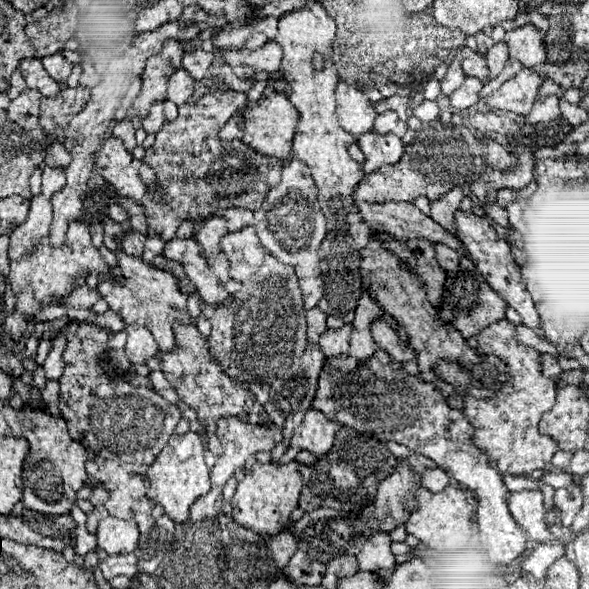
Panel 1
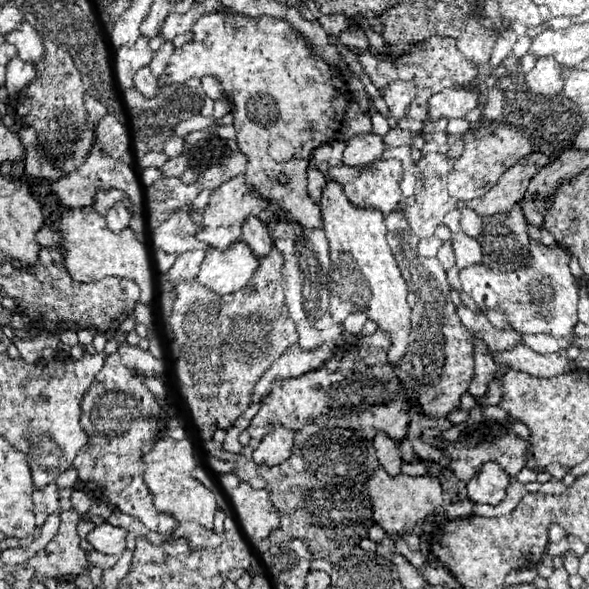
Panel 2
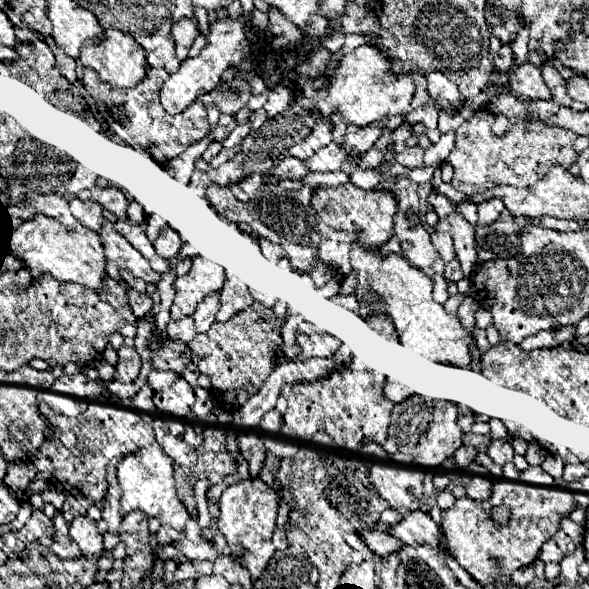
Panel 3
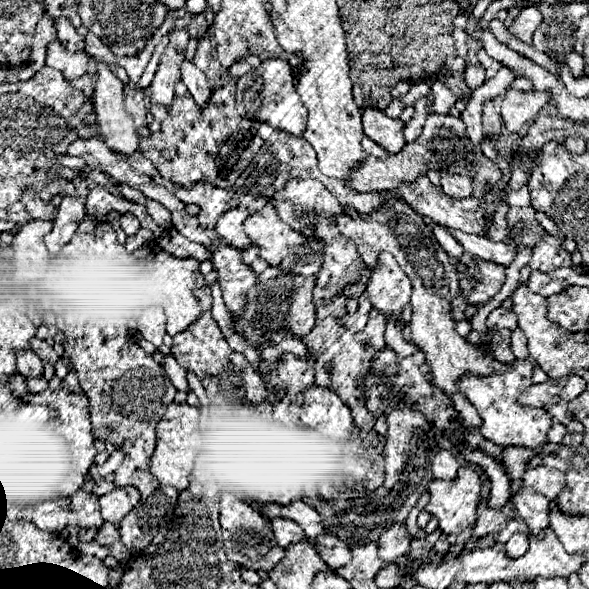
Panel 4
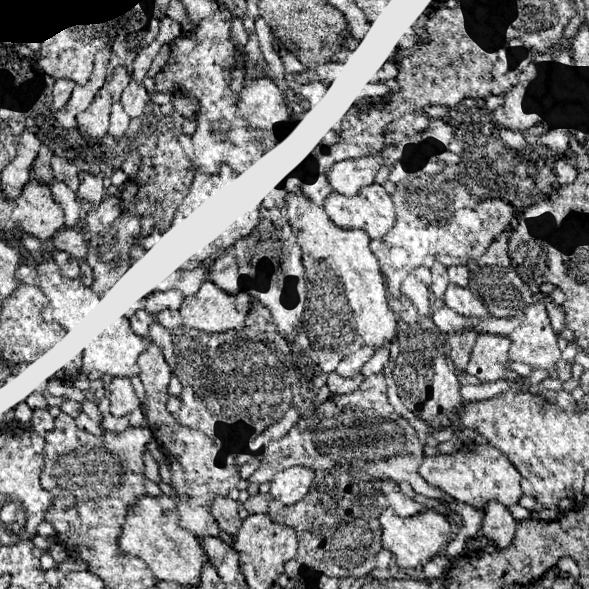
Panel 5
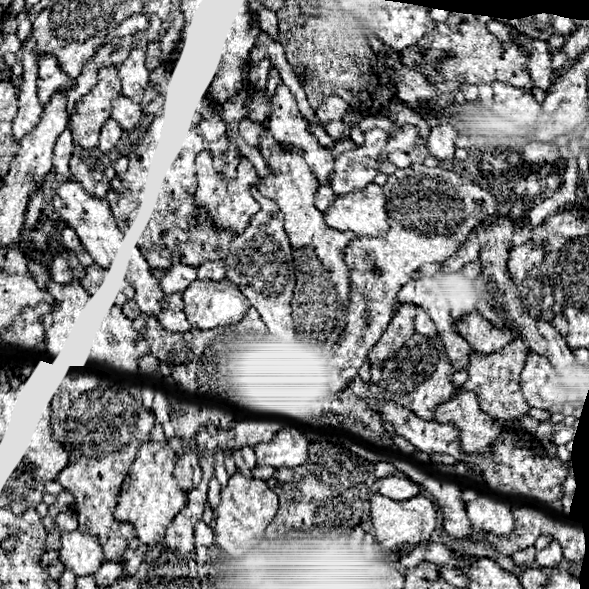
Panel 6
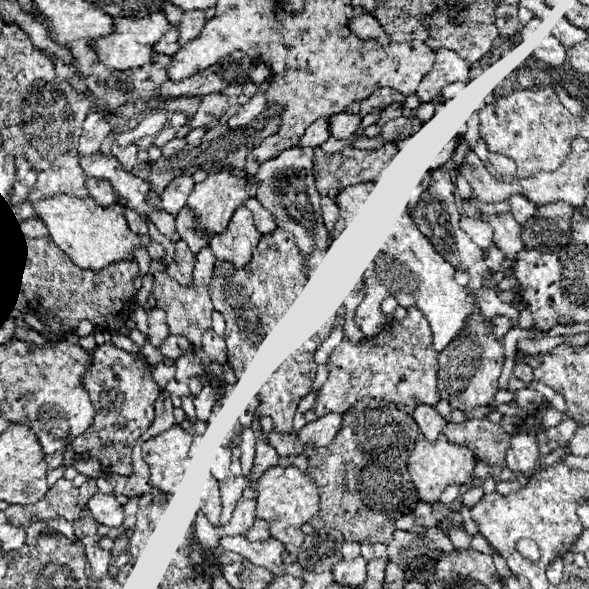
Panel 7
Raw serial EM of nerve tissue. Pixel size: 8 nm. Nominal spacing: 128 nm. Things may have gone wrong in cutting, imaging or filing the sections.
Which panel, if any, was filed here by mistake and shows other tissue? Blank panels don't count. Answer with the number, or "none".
none

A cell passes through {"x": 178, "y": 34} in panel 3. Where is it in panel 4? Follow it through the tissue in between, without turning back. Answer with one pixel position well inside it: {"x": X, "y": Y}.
{"x": 197, "y": 83}

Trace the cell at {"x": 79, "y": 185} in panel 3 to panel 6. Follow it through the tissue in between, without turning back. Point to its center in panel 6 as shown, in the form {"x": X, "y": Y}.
{"x": 64, "y": 146}

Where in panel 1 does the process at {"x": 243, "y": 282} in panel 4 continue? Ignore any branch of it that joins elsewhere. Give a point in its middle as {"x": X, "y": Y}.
{"x": 190, "y": 253}

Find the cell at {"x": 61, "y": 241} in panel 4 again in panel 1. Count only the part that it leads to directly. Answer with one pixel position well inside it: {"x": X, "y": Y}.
{"x": 85, "y": 134}

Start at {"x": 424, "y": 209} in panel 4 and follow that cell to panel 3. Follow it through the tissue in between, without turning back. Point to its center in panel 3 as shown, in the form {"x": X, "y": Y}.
{"x": 489, "y": 213}

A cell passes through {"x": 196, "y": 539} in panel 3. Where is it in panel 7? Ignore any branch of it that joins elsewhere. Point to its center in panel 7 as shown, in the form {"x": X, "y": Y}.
{"x": 270, "y": 555}

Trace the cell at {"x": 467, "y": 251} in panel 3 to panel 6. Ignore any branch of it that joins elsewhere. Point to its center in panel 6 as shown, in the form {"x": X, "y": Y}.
{"x": 485, "y": 338}

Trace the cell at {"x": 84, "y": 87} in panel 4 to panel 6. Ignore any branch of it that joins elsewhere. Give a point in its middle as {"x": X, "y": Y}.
{"x": 0, "y": 149}

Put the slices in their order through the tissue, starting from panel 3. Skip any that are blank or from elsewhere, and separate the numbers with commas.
3, 7, 2, 5, 6, 1, 4

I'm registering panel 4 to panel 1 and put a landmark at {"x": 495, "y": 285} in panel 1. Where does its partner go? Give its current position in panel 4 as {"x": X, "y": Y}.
{"x": 499, "y": 274}

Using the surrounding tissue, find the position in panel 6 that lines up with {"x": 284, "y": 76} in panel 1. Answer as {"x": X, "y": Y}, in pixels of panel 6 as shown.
{"x": 252, "y": 126}

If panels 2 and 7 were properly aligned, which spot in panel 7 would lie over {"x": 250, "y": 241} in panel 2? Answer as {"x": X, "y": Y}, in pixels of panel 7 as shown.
{"x": 250, "y": 204}

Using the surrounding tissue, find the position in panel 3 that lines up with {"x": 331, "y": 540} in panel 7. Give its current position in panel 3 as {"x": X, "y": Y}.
{"x": 303, "y": 552}

